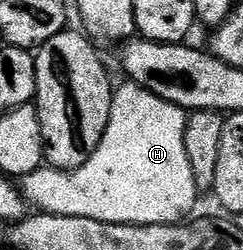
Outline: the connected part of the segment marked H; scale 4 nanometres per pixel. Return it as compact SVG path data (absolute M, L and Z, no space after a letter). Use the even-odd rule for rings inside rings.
M126 81L114 93L108 129L92 157L75 171L55 171L43 165L37 171L21 176L20 190L29 206L48 215L84 217L101 223L132 223L136 227L151 227L161 223L181 223L193 216L194 202L200 189L192 177L188 149L184 149L187 112L182 108L148 93L140 85Z

